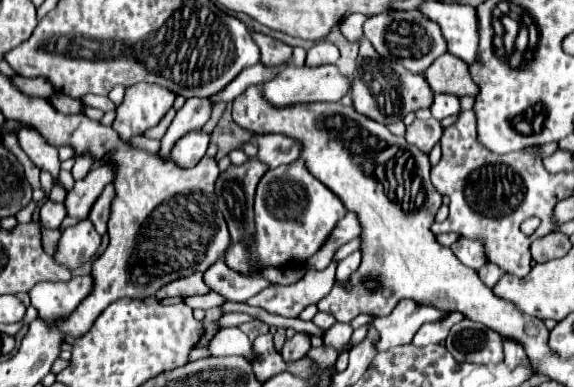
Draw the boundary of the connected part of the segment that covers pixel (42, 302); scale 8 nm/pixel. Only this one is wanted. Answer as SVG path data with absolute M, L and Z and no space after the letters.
M72 277L68 283L38 283L30 291L30 301L38 309L38 315L46 321L68 315L92 289L92 277Z

